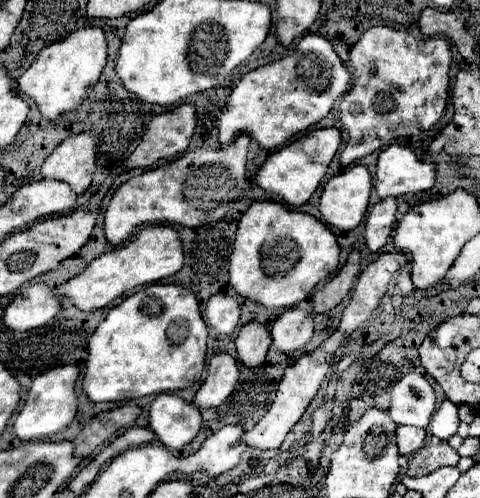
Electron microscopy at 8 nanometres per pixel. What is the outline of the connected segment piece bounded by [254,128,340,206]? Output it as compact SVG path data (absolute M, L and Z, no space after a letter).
M322 128L322 130L310 130L296 142L284 146L282 150L268 156L268 160L260 166L254 182L264 192L284 200L288 206L300 206L306 204L312 194L316 192L320 180L324 178L330 160L334 158L336 150L340 146L340 132L336 128Z

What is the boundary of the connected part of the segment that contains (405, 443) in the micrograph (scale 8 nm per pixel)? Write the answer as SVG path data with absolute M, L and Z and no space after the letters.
M398 426L396 428L396 442L398 442L398 450L402 456L414 454L418 448L424 446L424 440L426 440L424 428L416 428L416 426Z

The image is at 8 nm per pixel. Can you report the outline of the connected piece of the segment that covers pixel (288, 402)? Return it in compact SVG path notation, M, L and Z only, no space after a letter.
M304 354L302 358L298 358L290 368L286 368L286 372L280 380L276 398L274 398L270 410L266 412L266 416L254 428L244 432L244 444L250 448L258 448L258 450L280 448L286 434L302 418L304 410L308 408L308 404L320 390L320 384L324 382L324 378L326 378L326 360L310 360L310 354Z

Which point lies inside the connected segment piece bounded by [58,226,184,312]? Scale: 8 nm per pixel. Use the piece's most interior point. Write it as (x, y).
(155, 253)

